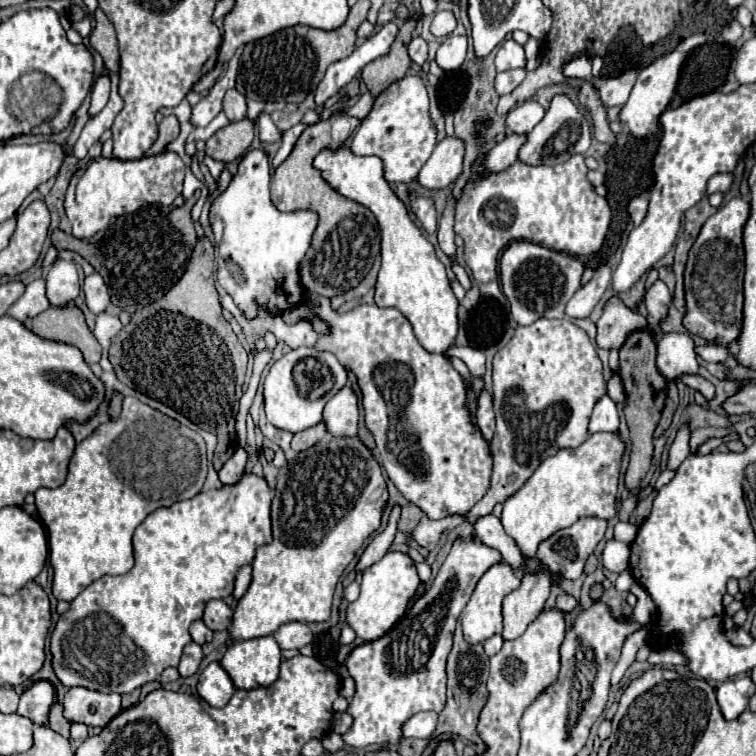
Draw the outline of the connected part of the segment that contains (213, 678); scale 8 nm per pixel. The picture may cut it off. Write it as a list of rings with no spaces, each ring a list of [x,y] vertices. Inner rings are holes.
[[[211,662],[199,676],[197,692],[209,706],[223,708],[235,694],[235,686],[229,674],[221,668],[221,664]]]

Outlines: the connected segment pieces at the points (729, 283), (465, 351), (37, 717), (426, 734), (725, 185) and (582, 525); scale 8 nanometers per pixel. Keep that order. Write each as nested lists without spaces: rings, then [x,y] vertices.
[[[731,198],[717,210],[701,228],[685,268],[685,298],[687,314],[685,328],[691,334],[715,340],[717,344],[729,344],[737,340],[743,316],[743,226],[749,218],[749,202],[743,198]]]
[[[453,346],[449,350],[449,356],[461,358],[465,360],[465,364],[469,366],[473,376],[483,376],[485,374],[485,354],[477,352],[475,348],[461,348],[461,346]]]
[[[39,680],[39,682],[31,684],[21,694],[17,714],[25,716],[33,724],[41,726],[47,720],[47,716],[49,716],[49,708],[51,708],[53,700],[55,700],[53,686],[49,682],[45,682],[45,680]]]
[[[432,711],[421,712],[417,716],[413,716],[405,728],[403,728],[403,734],[409,738],[421,738],[429,740],[433,734],[435,734],[435,728],[437,728],[438,714]]]
[[[715,174],[709,178],[707,182],[707,194],[713,194],[713,192],[727,192],[731,188],[731,182],[733,182],[733,174]]]
[[[579,518],[573,526],[555,532],[545,544],[541,544],[537,558],[549,564],[551,572],[559,572],[565,578],[579,578],[583,574],[585,560],[593,554],[595,546],[605,536],[607,522],[599,518]]]

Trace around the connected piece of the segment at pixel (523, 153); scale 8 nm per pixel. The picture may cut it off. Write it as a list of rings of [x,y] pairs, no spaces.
[[[555,96],[551,108],[545,114],[545,120],[537,124],[529,134],[525,144],[519,148],[519,160],[529,166],[553,166],[567,162],[573,154],[585,154],[591,144],[591,122],[589,116],[579,112],[579,108],[567,96]]]

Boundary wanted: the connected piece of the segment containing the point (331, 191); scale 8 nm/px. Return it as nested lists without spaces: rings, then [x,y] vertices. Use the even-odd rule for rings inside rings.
[[[335,114],[329,120],[321,120],[309,126],[297,140],[289,158],[275,170],[271,178],[271,202],[281,212],[293,210],[315,210],[319,214],[319,226],[313,234],[313,244],[305,264],[301,266],[301,278],[309,292],[333,298],[355,288],[371,270],[377,256],[379,226],[369,208],[341,196],[313,166],[313,158],[325,148],[339,148],[350,136],[360,120],[347,114]]]

